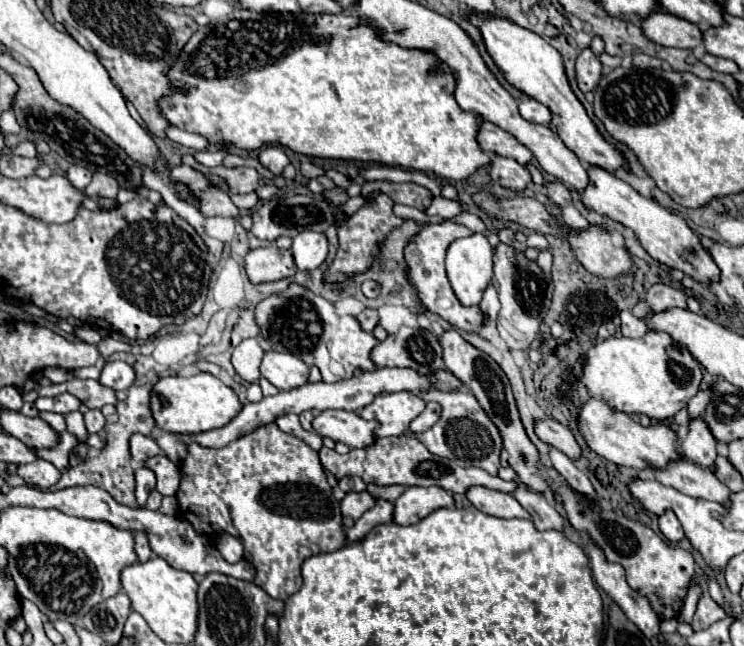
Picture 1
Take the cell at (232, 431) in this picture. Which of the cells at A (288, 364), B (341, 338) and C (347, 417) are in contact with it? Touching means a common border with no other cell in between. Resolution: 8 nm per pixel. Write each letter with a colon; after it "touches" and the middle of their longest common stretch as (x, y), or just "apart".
A: touches (295, 388)
B: touches (337, 380)
C: touches (339, 409)

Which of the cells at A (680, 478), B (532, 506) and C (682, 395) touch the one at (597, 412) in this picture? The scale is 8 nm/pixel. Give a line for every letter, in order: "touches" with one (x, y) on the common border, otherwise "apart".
A: touches (664, 465)
B: apart
C: touches (609, 408)

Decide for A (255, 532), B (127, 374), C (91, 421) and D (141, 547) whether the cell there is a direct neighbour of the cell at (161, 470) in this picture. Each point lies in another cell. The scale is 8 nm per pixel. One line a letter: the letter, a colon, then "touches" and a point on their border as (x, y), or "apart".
A: touches (179, 480)
B: apart
C: apart
D: apart

